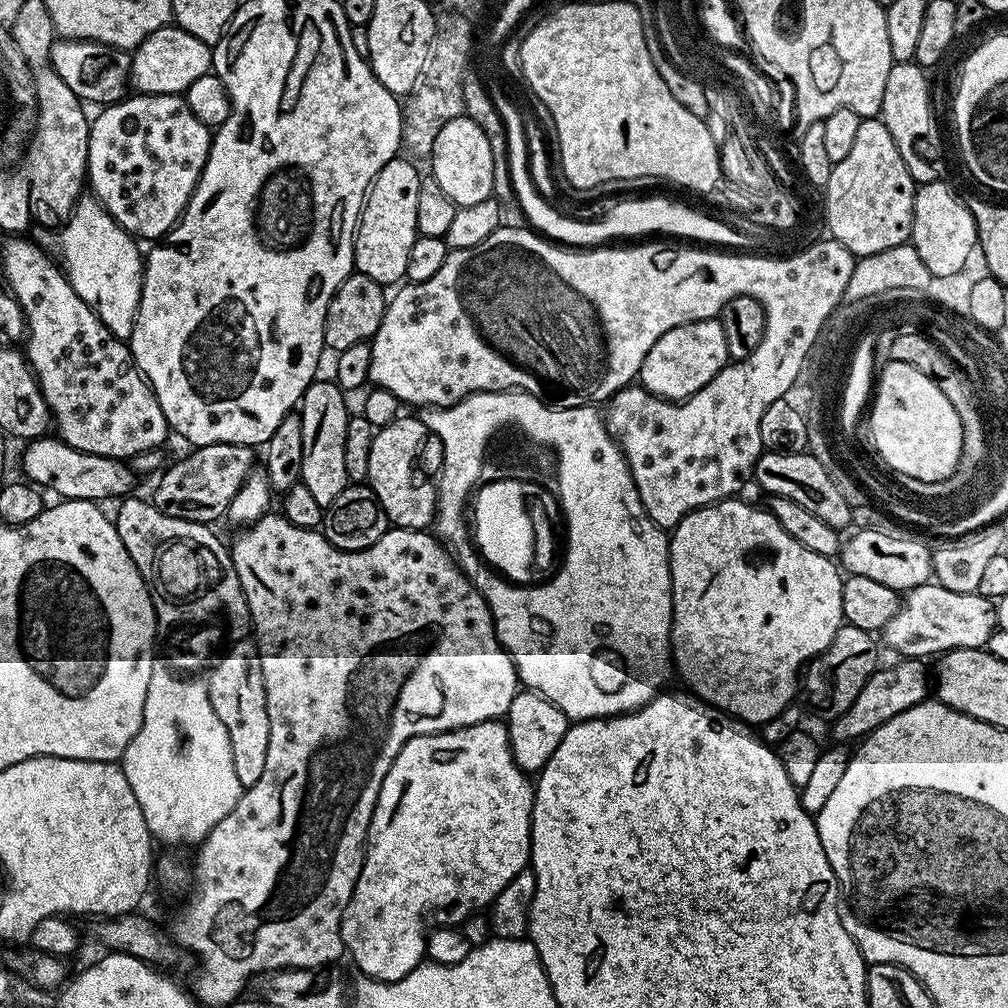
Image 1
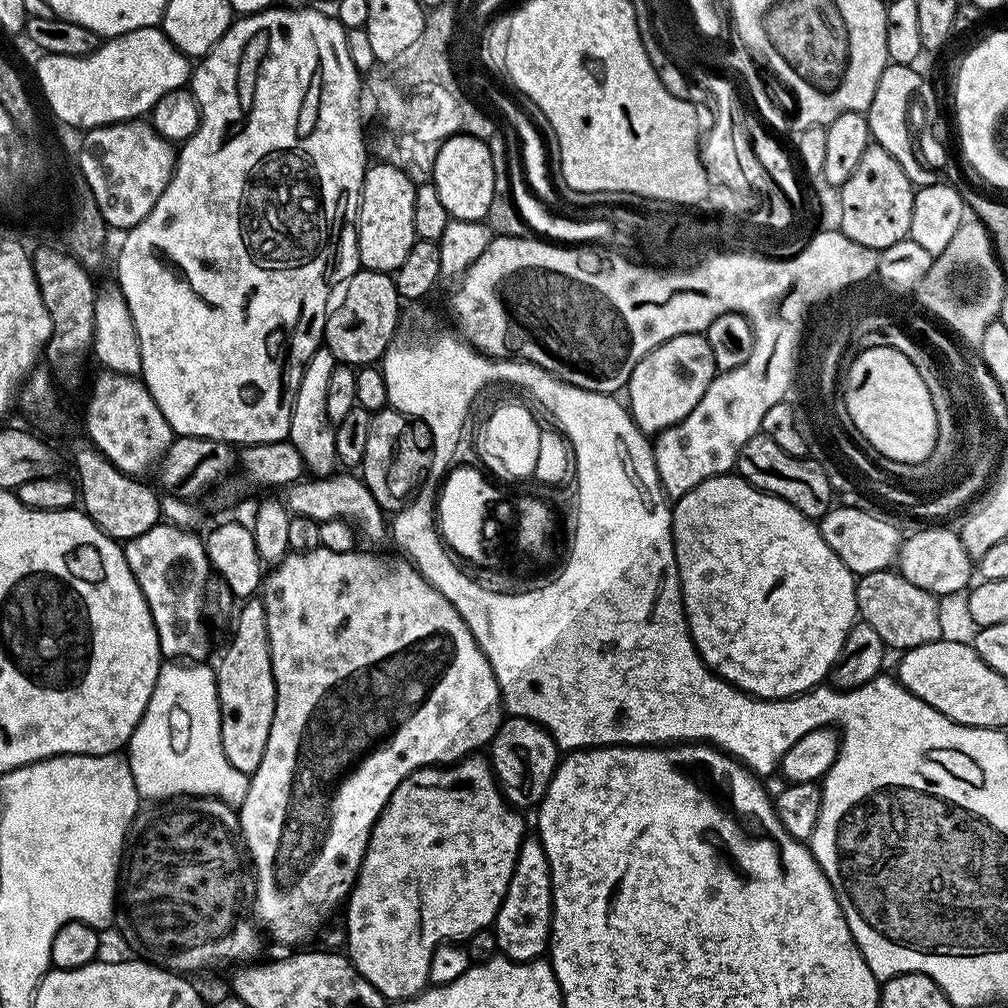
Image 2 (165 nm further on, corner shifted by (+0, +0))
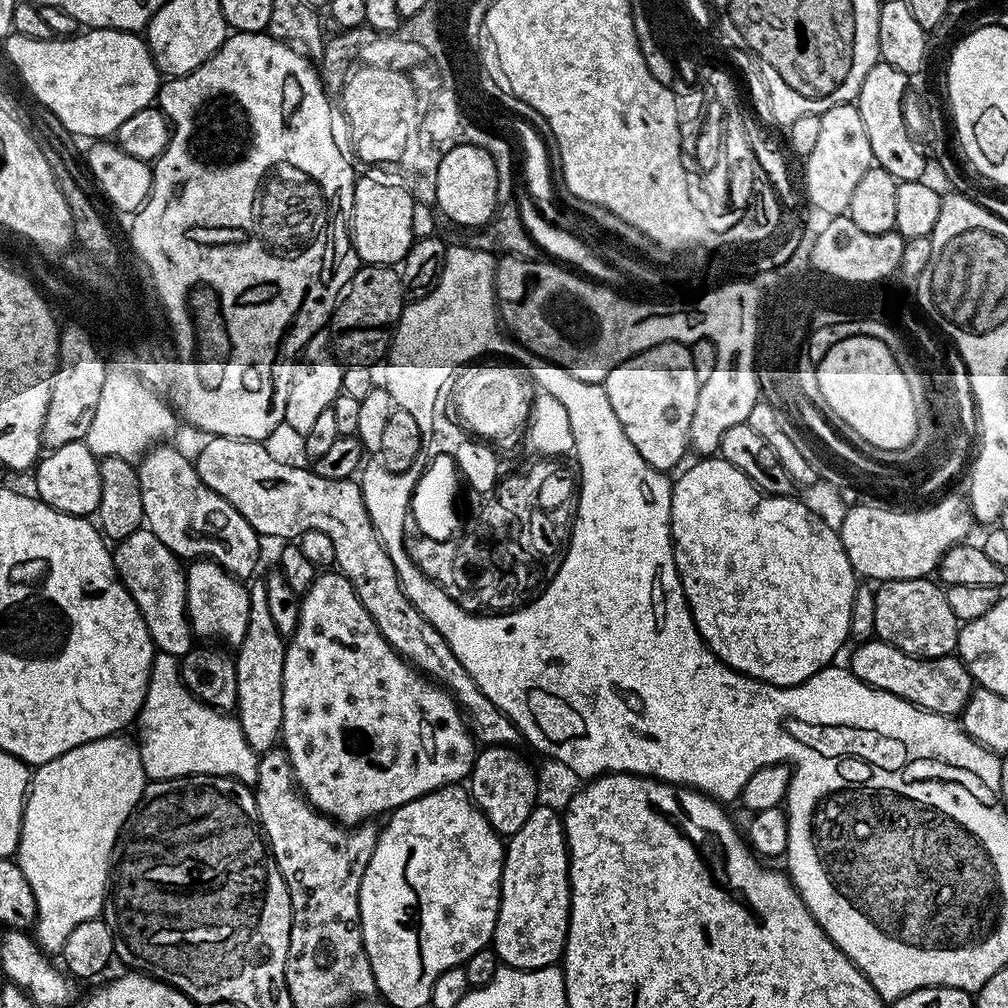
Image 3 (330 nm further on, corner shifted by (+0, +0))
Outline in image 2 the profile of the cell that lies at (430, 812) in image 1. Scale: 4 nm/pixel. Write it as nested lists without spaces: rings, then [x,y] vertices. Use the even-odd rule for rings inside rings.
[[[473,754],[454,764],[419,768],[417,772],[409,774],[394,790],[387,806],[376,819],[371,836],[368,837],[368,848],[364,851],[364,861],[360,863],[360,875],[357,876],[356,884],[348,893],[346,901],[346,908],[348,907],[348,949],[346,952],[353,966],[364,975],[366,982],[370,982],[370,986],[374,986],[383,994],[385,1001],[409,1000],[425,991],[429,987],[430,958],[434,954],[436,945],[456,942],[461,938],[472,936],[475,932],[487,929],[495,921],[496,911],[500,908],[500,903],[504,901],[512,871],[516,869],[516,856],[520,853],[520,845],[524,843],[526,833],[524,833],[524,820],[520,817],[523,815],[505,800],[496,774],[492,771],[491,763],[485,757],[483,760],[482,757],[483,755]]]

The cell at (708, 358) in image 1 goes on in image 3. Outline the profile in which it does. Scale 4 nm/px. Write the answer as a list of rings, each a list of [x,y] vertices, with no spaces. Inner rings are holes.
[[[659,344],[624,360],[604,379],[603,385],[626,430],[626,438],[634,442],[634,450],[642,454],[644,463],[659,472],[671,473],[671,468],[689,451],[688,435],[694,406],[698,406],[700,380],[692,361],[692,349],[687,344]]]

